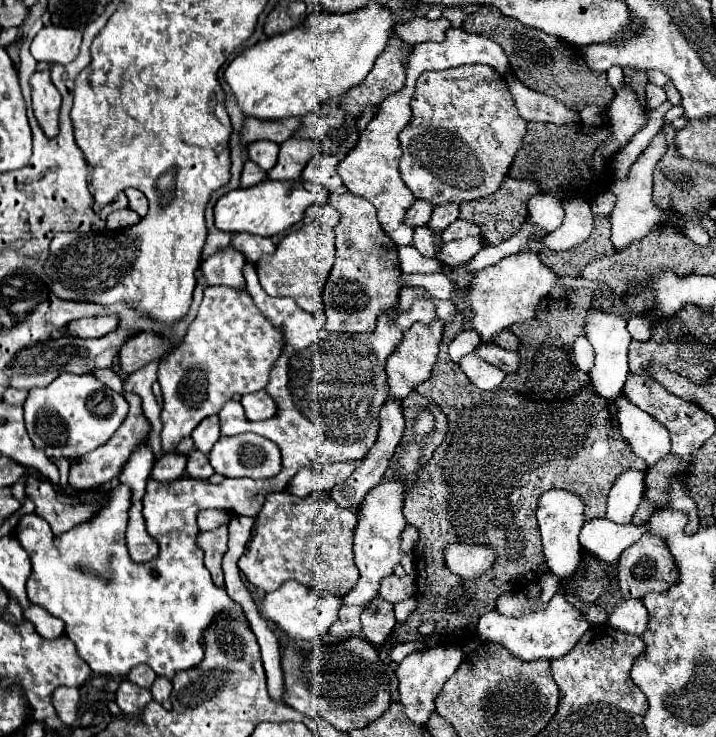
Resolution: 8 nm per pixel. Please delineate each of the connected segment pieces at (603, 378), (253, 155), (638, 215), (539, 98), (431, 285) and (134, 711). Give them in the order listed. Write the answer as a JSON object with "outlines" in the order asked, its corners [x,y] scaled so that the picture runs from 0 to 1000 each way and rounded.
{"outlines":[[[[827,422],[818,430],[818,444],[821,444],[818,457],[827,465],[830,479],[832,479],[830,498],[824,501],[824,512],[830,514],[830,525],[841,539],[860,541],[869,533],[869,525],[872,525],[874,512],[877,512],[877,487],[874,487],[874,482],[877,482],[877,471],[883,465],[883,457],[874,449],[874,436],[863,427]]],[[[358,191],[346,199],[346,213],[369,232],[374,235],[388,213],[388,194],[383,191]]],[[[922,178],[919,183],[911,186],[908,197],[894,208],[894,213],[885,218],[885,224],[880,227],[877,240],[870,244],[858,244],[852,251],[851,259],[855,261],[862,271],[856,286],[852,290],[853,300],[853,327],[860,338],[877,335],[880,330],[897,324],[899,319],[905,319],[913,308],[919,308],[930,289],[919,281],[911,278],[911,232],[916,227],[916,221],[927,213],[927,208],[933,205],[933,194],[930,194],[930,180]]],[[[715,102],[707,110],[712,118],[712,126],[718,129],[718,140],[723,145],[723,153],[735,164],[777,167],[777,170],[793,170],[793,167],[810,164],[810,156],[804,151],[793,148],[788,140],[779,140],[774,132],[737,121],[729,110],[723,110]]],[[[603,370],[603,373],[561,373],[559,387],[573,389],[592,389],[603,403],[609,406],[626,406],[631,384],[620,370]]],[[[170,924],[162,938],[162,954],[173,970],[193,970],[207,951],[212,951],[209,938],[182,924]]]]}

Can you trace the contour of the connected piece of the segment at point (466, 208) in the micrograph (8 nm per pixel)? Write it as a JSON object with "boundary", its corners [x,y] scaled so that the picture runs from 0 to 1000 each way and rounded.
{"boundary":[[[707,240],[698,251],[698,256],[687,265],[682,265],[679,270],[662,270],[656,275],[645,275],[642,278],[642,294],[648,300],[656,300],[662,305],[668,305],[673,311],[673,322],[679,324],[682,332],[696,332],[701,327],[707,327],[712,319],[718,319],[718,313],[723,313],[723,308],[729,308],[729,303],[737,297],[737,273],[751,262],[751,251],[743,243],[715,243]]]}

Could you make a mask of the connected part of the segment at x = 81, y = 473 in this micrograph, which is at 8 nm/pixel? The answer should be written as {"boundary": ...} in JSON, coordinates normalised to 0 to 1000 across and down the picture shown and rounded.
{"boundary":[[[173,533],[179,550],[182,550],[182,558],[179,558],[179,566],[173,569],[170,579],[165,579],[159,596],[154,596],[154,601],[145,601],[142,607],[137,607],[137,612],[128,612],[126,617],[115,617],[112,620],[112,628],[98,634],[98,647],[95,647],[95,664],[101,666],[131,666],[137,661],[142,661],[145,655],[162,650],[165,639],[170,636],[170,631],[176,628],[179,617],[187,612],[187,607],[193,607],[204,593],[207,593],[207,585],[209,585],[209,577],[204,571],[204,566],[198,563],[198,555],[196,555],[196,539],[187,536],[187,533]]]}

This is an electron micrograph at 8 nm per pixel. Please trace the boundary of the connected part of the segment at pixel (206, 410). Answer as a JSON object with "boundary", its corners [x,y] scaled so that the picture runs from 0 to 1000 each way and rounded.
{"boundary":[[[288,389],[274,433],[257,465],[221,498],[226,525],[226,615],[246,612],[249,601],[293,563],[302,563],[327,533],[344,536],[372,525],[374,506],[394,476],[394,449],[374,438],[344,395]]]}

